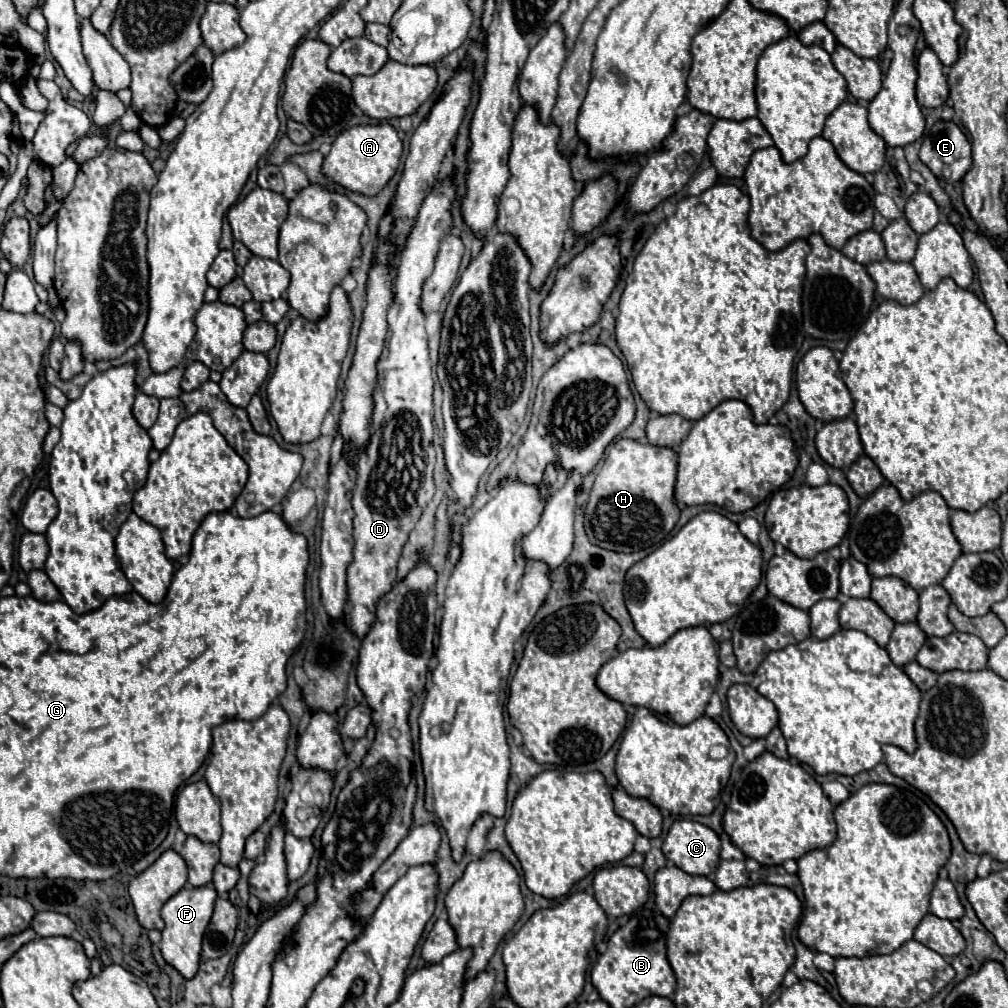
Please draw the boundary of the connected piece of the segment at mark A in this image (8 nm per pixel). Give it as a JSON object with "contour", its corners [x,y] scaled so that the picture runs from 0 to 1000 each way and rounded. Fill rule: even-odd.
{"contour":[[[387,122],[353,124],[339,130],[333,136],[327,152],[321,158],[319,170],[347,189],[359,193],[373,193],[393,172],[397,154],[399,154],[399,140],[395,136],[395,130]]]}

